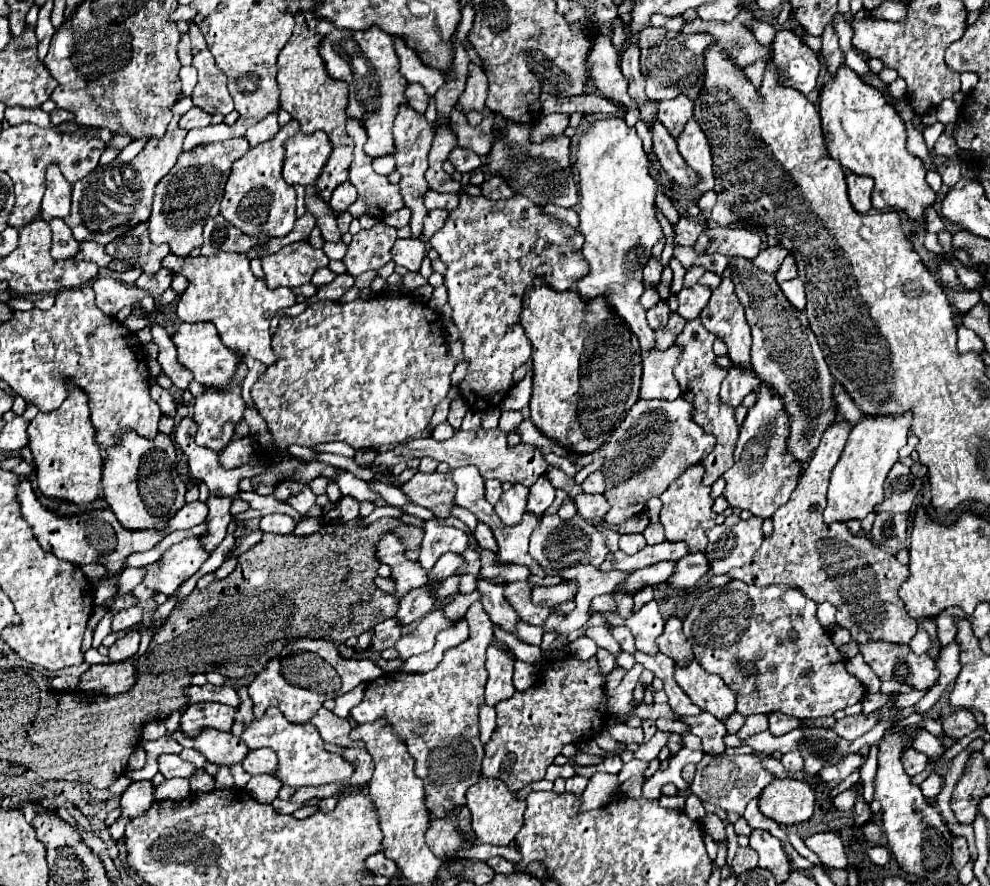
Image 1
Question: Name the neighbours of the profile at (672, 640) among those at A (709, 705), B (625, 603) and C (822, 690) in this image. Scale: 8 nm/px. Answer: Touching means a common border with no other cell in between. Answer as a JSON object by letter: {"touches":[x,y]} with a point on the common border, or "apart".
{"A":{"touches":[686,665]},"B":"apart","C":{"touches":[688,640]}}

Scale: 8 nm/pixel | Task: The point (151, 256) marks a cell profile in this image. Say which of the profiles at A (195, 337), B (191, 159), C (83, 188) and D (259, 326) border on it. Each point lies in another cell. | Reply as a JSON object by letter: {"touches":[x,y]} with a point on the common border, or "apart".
{"A":"apart","B":{"touches":[156,243]},"C":{"touches":[126,233]},"D":{"touches":[163,259]}}

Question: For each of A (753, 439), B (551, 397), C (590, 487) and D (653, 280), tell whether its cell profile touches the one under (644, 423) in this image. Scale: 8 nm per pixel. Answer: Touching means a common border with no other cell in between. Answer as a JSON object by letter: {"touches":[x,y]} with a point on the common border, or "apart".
{"A":"apart","B":{"touches":[619,424]},"C":{"touches":[604,481]},"D":"apart"}

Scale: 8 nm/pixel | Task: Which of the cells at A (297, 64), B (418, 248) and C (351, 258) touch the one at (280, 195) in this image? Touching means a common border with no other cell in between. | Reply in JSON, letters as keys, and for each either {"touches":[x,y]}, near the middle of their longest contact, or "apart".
{"A":{"touches":[298,122]},"B":"apart","C":"apart"}

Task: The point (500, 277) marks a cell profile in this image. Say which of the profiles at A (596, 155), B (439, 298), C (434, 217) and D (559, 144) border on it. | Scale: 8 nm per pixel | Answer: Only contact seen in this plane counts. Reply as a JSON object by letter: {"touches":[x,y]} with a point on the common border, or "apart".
{"A":{"touches":[583,257]},"B":{"touches":[447,291]},"C":{"touches":[441,228]},"D":{"touches":[529,199]}}

